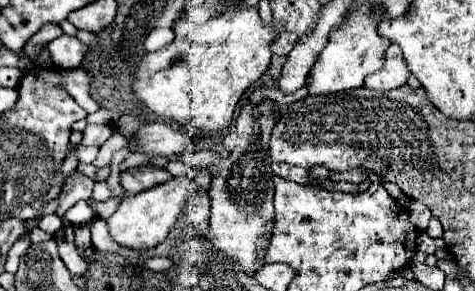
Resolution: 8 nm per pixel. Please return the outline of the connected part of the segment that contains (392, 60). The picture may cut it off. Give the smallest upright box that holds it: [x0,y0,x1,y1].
[365,44,409,90]

